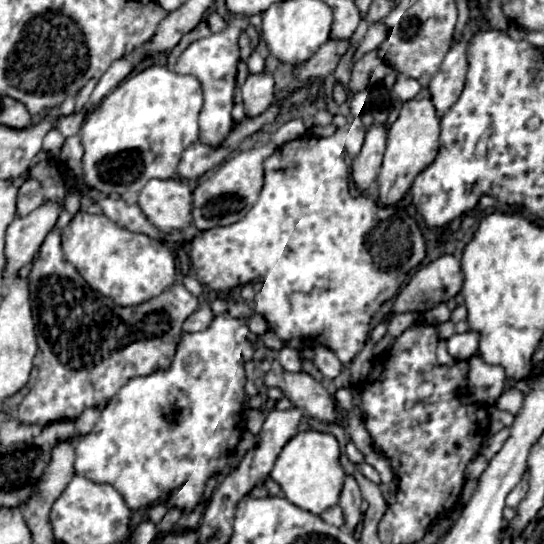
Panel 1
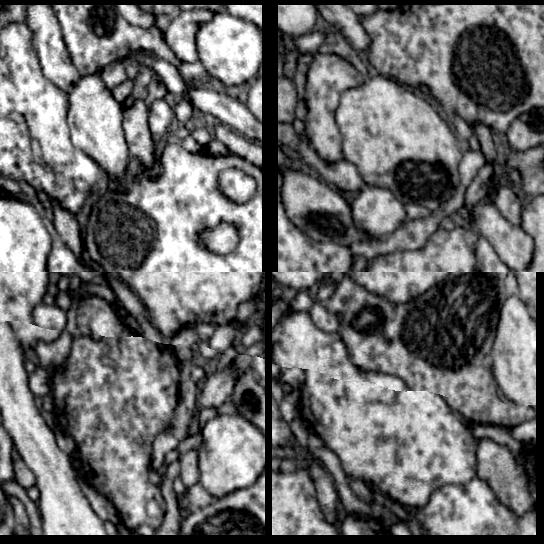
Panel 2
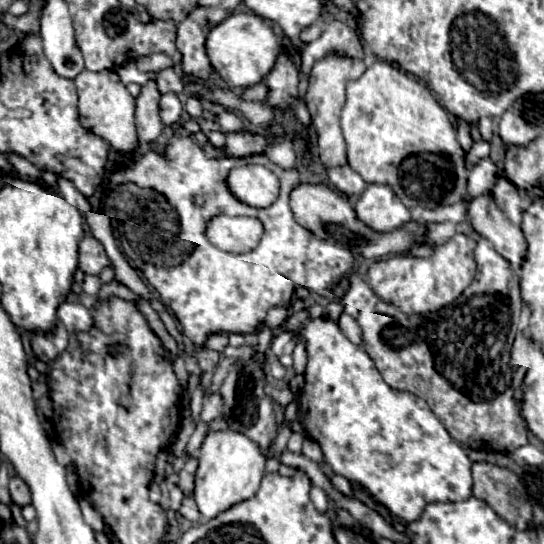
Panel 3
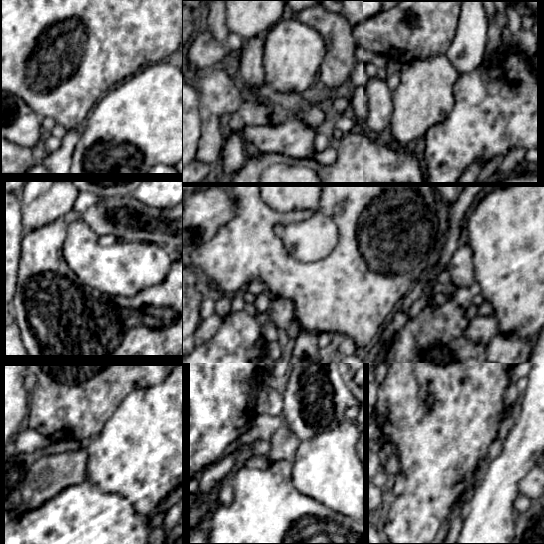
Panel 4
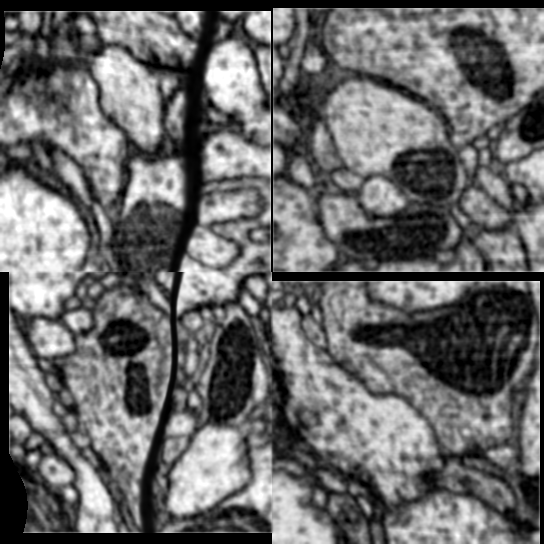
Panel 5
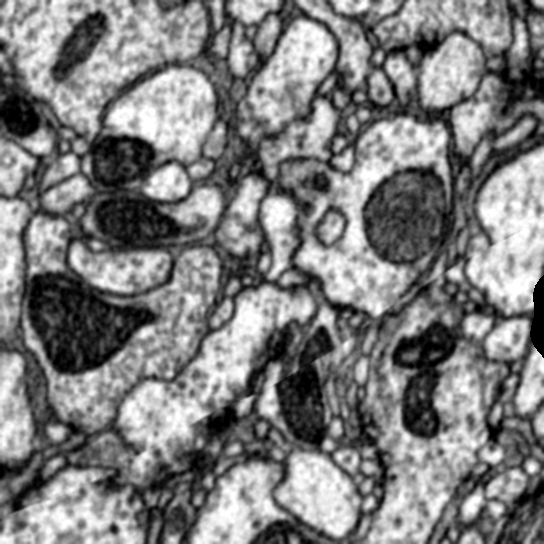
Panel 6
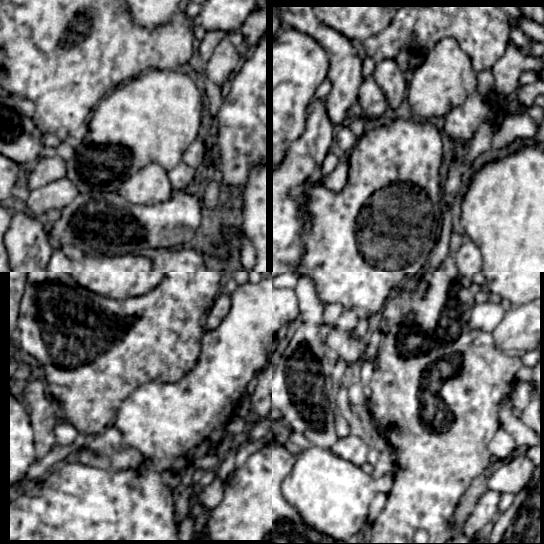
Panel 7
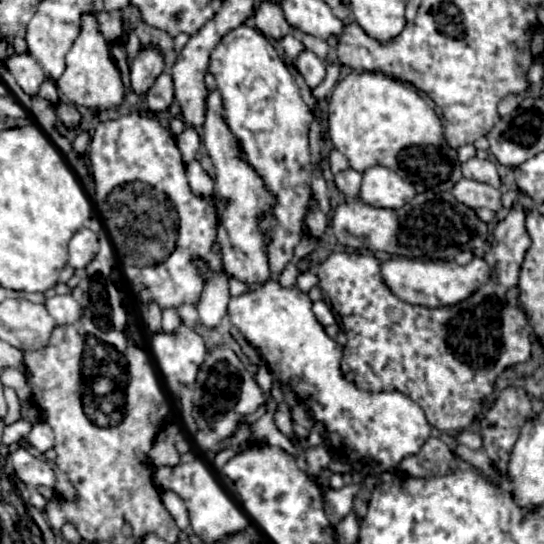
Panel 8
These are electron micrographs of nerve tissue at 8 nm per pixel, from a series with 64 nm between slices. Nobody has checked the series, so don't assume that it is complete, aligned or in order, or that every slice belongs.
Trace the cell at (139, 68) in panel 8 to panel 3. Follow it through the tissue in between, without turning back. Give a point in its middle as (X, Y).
(150, 126)

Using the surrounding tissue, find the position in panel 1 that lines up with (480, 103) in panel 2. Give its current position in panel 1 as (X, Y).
(60, 88)

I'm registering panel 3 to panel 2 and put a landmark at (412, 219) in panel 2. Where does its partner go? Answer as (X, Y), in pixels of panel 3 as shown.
(414, 224)

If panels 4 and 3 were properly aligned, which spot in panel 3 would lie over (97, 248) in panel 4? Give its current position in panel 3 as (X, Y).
(443, 265)

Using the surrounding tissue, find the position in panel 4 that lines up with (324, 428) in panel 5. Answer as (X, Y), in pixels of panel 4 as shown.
(213, 421)

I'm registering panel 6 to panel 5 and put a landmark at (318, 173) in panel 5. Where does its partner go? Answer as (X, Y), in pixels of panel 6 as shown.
(228, 158)

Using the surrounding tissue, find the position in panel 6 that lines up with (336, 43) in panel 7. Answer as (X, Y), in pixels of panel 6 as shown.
(348, 31)

